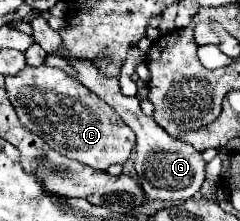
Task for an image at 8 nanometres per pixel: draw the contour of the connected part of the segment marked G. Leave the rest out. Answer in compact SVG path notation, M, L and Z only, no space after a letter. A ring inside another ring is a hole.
M35 18L31 22L33 26L33 38L35 42L47 52L47 54L55 54L61 56L63 60L67 60L71 64L71 68L77 72L77 80L89 88L93 94L97 94L101 100L105 100L111 108L115 108L115 112L123 118L123 122L135 132L137 136L137 144L135 144L135 174L141 182L143 192L153 198L153 200L175 200L175 202L183 202L193 198L203 182L207 180L207 172L205 166L207 162L201 158L201 152L195 150L191 144L185 144L173 136L169 136L163 128L159 128L159 124L151 118L145 116L139 108L139 98L129 98L121 94L121 86L117 78L109 78L103 76L99 72L97 66L93 66L91 60L87 58L75 58L67 52L61 52L61 36L49 28L49 24L45 22L45 18Z

